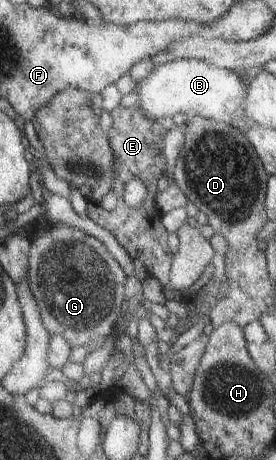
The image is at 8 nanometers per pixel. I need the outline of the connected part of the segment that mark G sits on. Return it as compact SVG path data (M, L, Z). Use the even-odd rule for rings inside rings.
M57 222L50 226L46 233L36 237L29 244L25 275L42 327L49 335L60 335L70 348L87 346L89 353L90 349L98 348L122 314L125 299L123 284L127 276L98 239L84 234L77 228Z

